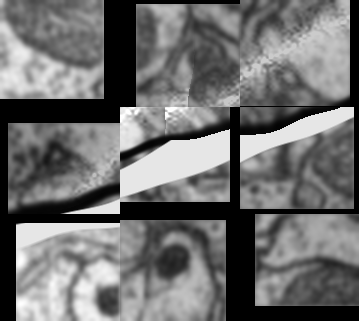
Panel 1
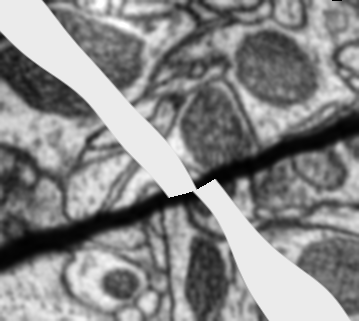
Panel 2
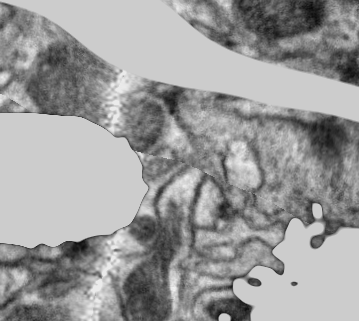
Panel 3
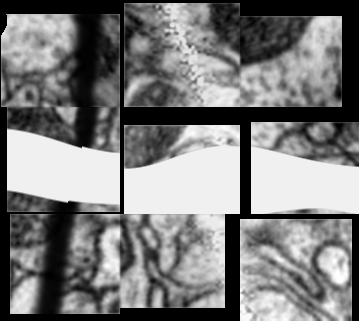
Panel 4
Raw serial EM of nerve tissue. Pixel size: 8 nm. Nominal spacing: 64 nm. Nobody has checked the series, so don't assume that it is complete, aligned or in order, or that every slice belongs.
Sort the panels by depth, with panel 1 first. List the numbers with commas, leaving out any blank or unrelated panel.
1, 4, 2, 3

